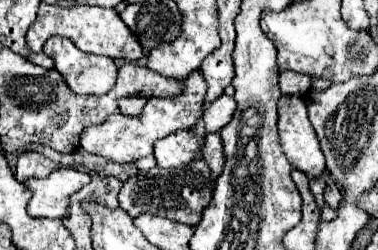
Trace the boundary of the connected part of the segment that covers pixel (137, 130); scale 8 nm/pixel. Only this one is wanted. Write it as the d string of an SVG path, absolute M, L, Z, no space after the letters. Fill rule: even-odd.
M194 70L186 80L184 88L174 98L150 98L144 106L144 114L140 118L130 118L124 114L112 114L102 124L88 126L82 130L80 146L90 152L104 158L110 158L114 162L136 162L140 156L152 154L152 146L156 140L172 134L174 130L192 128L198 118L202 116L202 104L206 96L206 80L202 78L200 70Z

